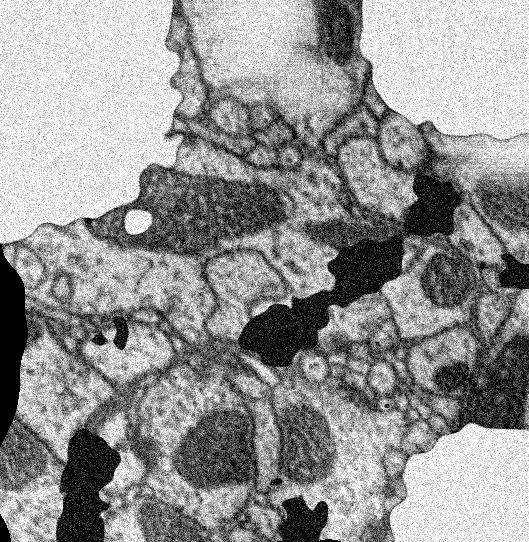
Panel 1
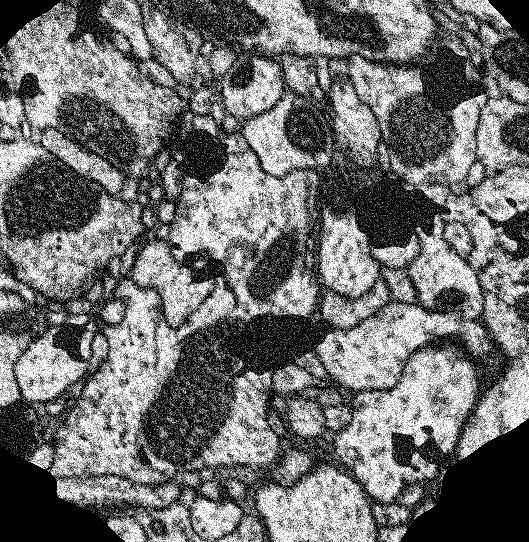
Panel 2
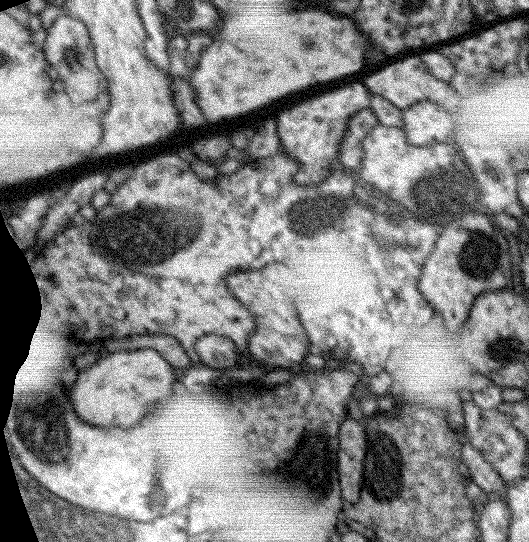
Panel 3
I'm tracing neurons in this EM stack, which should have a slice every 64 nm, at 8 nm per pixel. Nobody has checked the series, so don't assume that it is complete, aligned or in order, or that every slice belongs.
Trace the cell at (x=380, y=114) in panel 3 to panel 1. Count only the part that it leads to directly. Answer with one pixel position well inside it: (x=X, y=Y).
(x=373, y=98)

